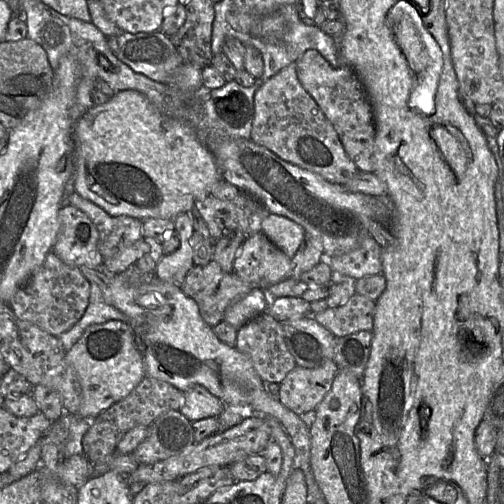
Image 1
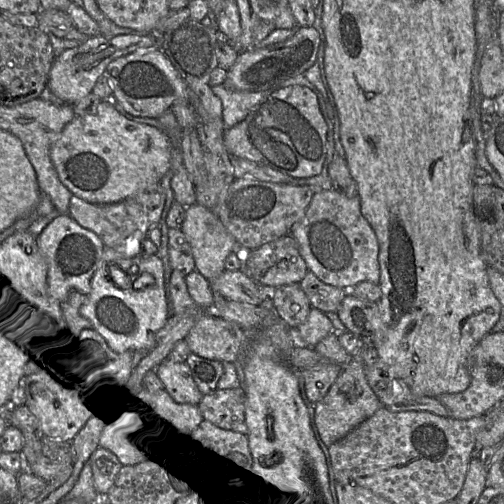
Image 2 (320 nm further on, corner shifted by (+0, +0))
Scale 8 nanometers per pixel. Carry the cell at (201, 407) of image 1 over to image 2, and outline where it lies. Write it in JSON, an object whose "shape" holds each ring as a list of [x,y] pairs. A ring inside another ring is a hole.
{"shape":[[[165,359],[155,370],[163,389],[178,404],[198,405],[203,397],[185,362]]]}

